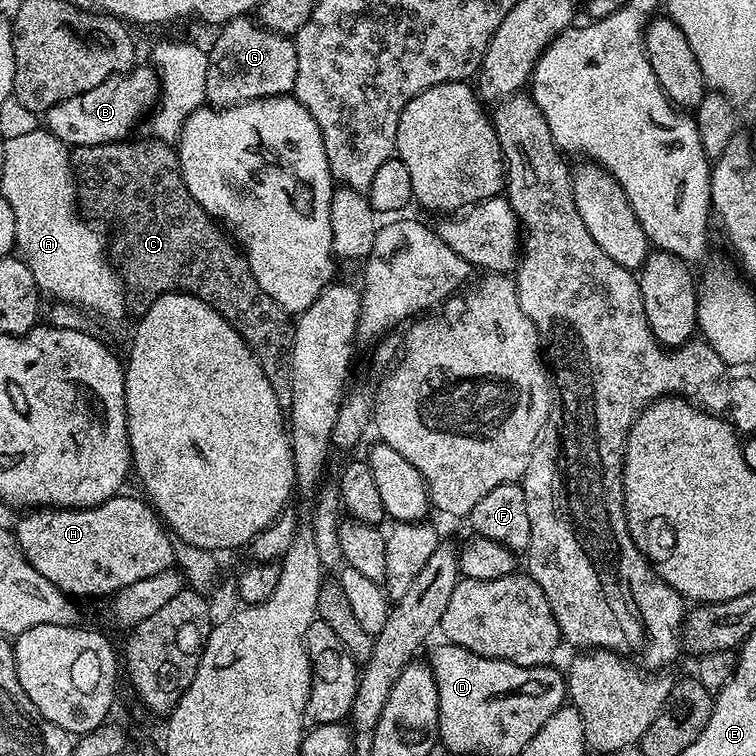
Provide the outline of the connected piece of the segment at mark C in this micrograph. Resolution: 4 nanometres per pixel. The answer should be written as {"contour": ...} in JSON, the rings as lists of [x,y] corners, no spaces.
{"contour":[[[151,139],[150,142],[117,142],[115,144],[99,144],[98,146],[90,146],[89,148],[78,148],[71,153],[74,165],[74,176],[78,181],[78,200],[85,209],[89,208],[95,219],[109,220],[116,227],[116,233],[110,236],[110,259],[120,274],[121,280],[124,282],[126,289],[126,304],[129,309],[132,308],[136,314],[143,314],[148,311],[149,306],[154,303],[162,294],[167,292],[185,292],[191,296],[197,296],[202,302],[206,302],[218,314],[222,314],[222,318],[226,318],[226,322],[231,328],[238,333],[246,342],[246,346],[258,358],[258,362],[262,366],[262,370],[266,374],[266,378],[270,378],[270,386],[274,386],[274,394],[278,398],[280,407],[288,410],[291,406],[291,364],[292,358],[286,358],[286,354],[282,350],[286,350],[286,346],[292,346],[294,320],[289,313],[284,311],[282,306],[278,306],[278,302],[274,302],[274,298],[270,298],[270,294],[266,294],[266,290],[262,290],[262,286],[258,286],[258,278],[254,278],[254,274],[248,265],[248,259],[243,251],[230,239],[229,233],[217,221],[209,216],[206,210],[202,210],[202,206],[198,206],[198,202],[194,202],[194,198],[190,194],[190,190],[186,190],[186,182],[180,173],[180,158],[175,147],[169,143]]]}

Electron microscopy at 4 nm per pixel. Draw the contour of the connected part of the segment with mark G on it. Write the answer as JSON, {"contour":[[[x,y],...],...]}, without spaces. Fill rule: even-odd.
{"contour":[[[247,15],[235,16],[219,29],[208,52],[206,100],[216,108],[245,104],[248,100],[267,100],[270,96],[287,96],[296,87],[298,54],[293,37],[264,28]]]}

